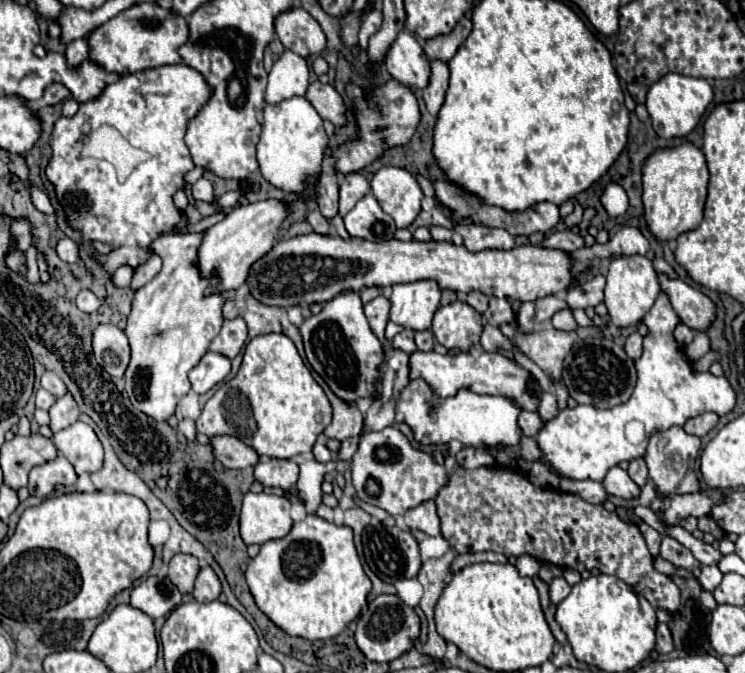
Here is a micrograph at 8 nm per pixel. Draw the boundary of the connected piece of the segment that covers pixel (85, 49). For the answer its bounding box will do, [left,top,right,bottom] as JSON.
[64,39,90,69]

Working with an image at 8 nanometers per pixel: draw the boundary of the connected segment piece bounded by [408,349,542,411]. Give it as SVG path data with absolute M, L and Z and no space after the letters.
M474 349L470 353L458 353L454 357L440 355L436 351L414 351L410 353L410 381L414 377L422 377L430 389L434 389L434 397L454 397L458 389L470 389L478 395L504 395L516 399L524 409L536 411L540 403L542 389L538 381L526 371L520 369L514 361L506 359L502 353L484 353Z

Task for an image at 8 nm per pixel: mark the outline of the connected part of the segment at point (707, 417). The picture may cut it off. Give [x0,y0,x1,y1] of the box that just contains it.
[684,413,718,437]

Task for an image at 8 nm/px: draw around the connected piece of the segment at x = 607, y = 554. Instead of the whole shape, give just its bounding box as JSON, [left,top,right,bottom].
[436,465,680,613]

